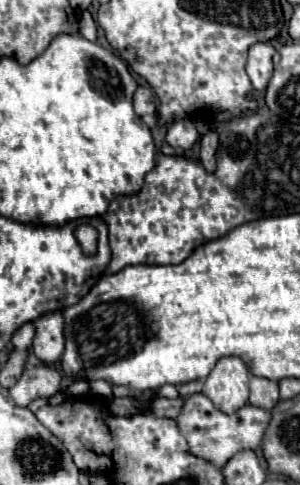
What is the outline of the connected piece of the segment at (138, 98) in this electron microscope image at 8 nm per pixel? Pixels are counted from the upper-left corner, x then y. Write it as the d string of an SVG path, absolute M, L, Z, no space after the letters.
M139 86L135 96L133 96L133 106L135 106L135 112L139 116L147 116L147 114L155 114L155 94L151 88L145 88L145 86Z

